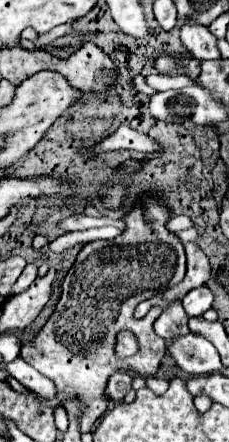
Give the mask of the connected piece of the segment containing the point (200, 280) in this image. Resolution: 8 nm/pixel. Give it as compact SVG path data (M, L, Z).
M186 243L184 251L186 251L186 265L188 265L186 277L178 285L165 288L162 293L154 295L152 299L142 301L134 311L136 319L142 319L148 313L148 307L154 307L154 305L160 305L162 309L166 309L170 301L182 299L188 291L202 287L210 279L210 263L208 263L208 257L204 255L204 251L196 243Z

